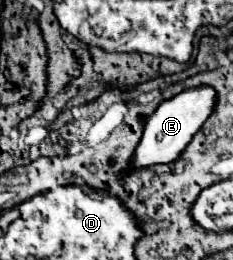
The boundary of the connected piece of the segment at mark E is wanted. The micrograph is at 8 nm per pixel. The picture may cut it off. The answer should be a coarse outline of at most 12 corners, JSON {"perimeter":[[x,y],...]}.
{"perimeter":[[213,86],[159,102],[131,166],[173,162],[217,106]]}

